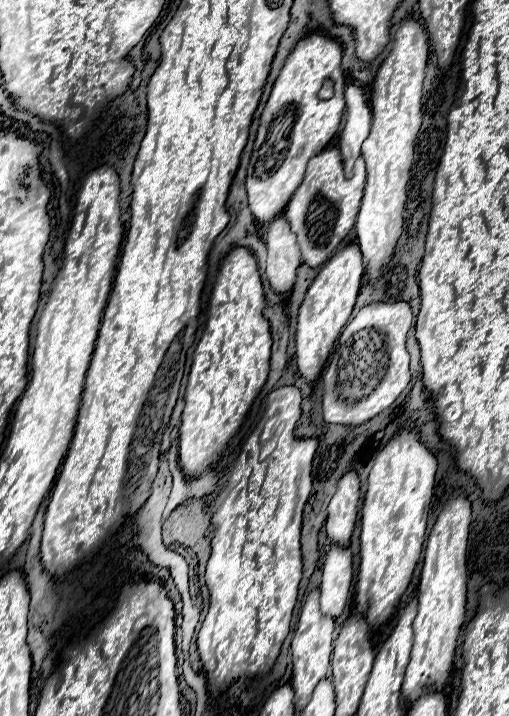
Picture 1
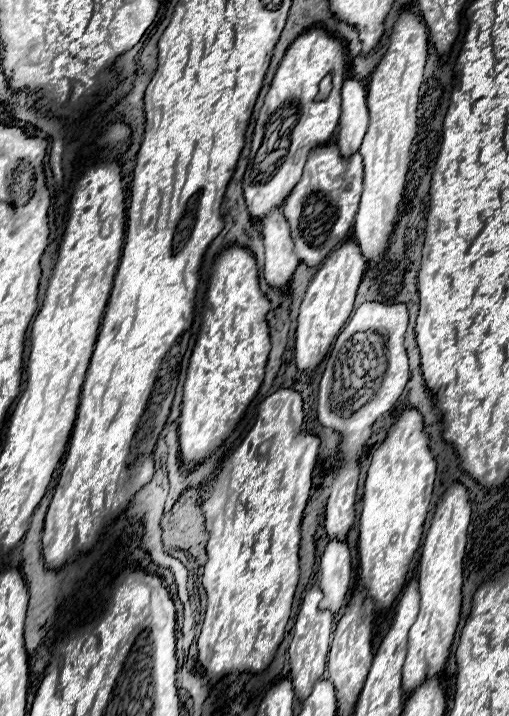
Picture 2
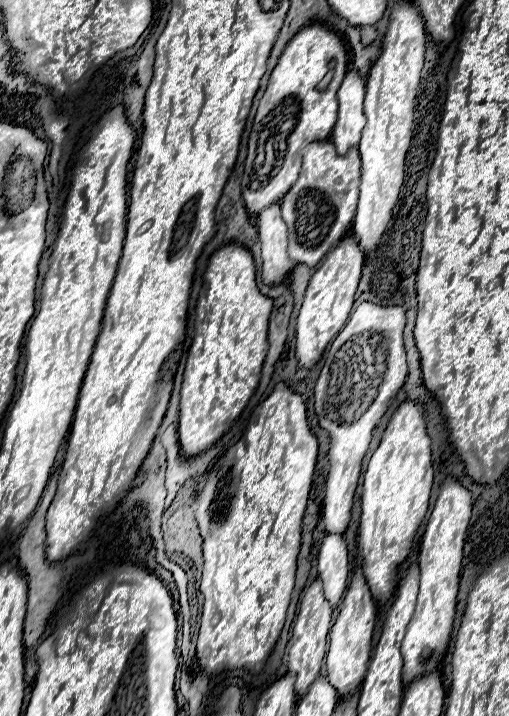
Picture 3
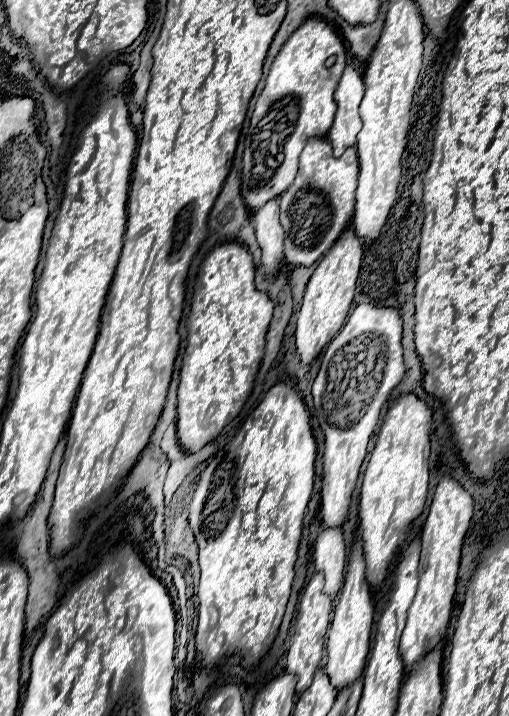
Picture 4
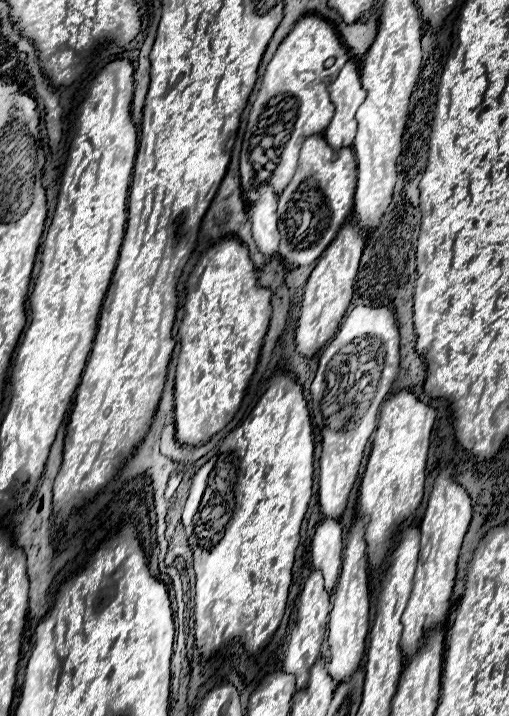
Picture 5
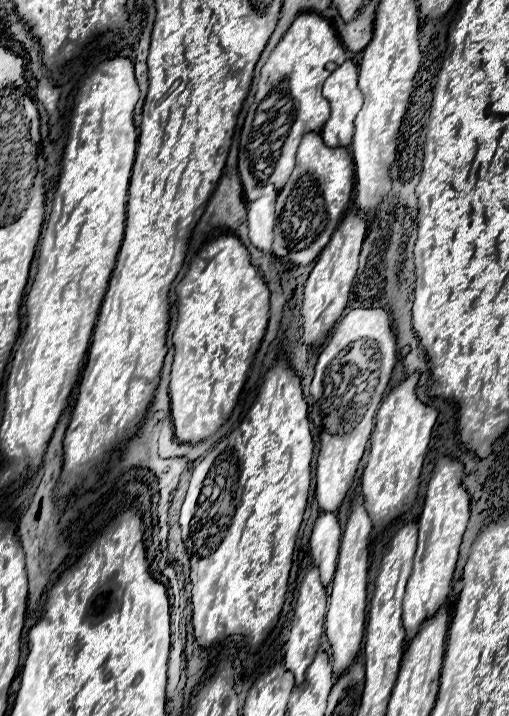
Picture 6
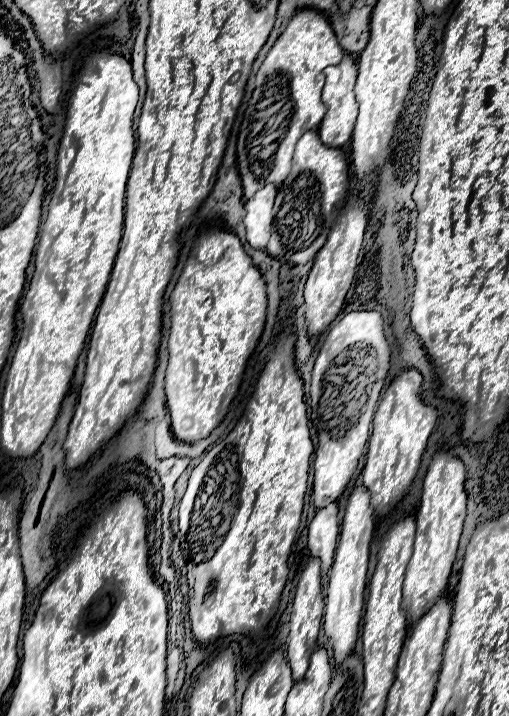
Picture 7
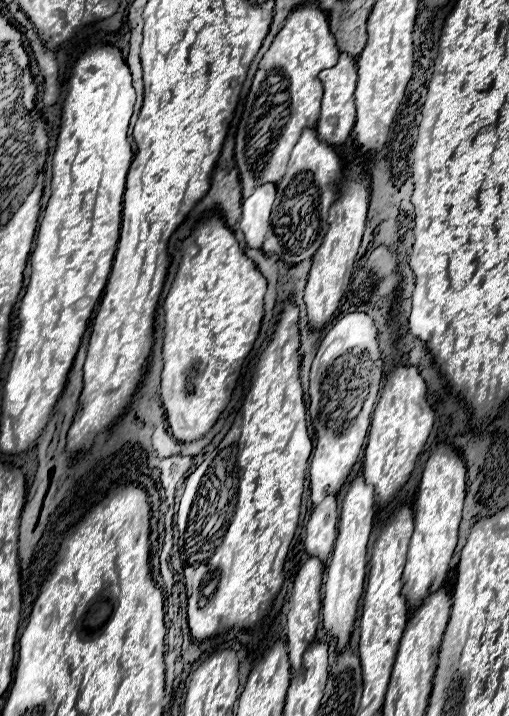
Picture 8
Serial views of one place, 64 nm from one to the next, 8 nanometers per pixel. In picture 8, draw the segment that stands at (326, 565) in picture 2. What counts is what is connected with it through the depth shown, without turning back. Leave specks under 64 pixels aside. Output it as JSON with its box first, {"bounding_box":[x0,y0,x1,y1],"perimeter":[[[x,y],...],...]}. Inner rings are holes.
{"bounding_box":[304,494,338,562],"perimeter":[[[328,494],[318,506],[312,508],[310,520],[306,524],[304,548],[310,556],[320,556],[322,562],[328,558],[336,540],[336,520],[338,520],[336,498]]]}

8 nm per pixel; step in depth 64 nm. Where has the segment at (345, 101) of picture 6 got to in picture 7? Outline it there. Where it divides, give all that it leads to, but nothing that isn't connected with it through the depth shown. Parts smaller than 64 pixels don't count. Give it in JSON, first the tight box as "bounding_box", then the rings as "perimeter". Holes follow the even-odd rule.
{"bounding_box":[318,54,358,148],"perimeter":[[[344,54],[340,64],[328,66],[324,70],[324,76],[326,76],[326,84],[324,84],[324,92],[322,92],[322,102],[326,104],[326,114],[318,126],[318,134],[324,144],[338,148],[350,140],[352,130],[354,130],[354,122],[358,116],[358,104],[354,98],[354,84],[356,84],[356,76],[358,76],[358,66],[348,54]]]}

